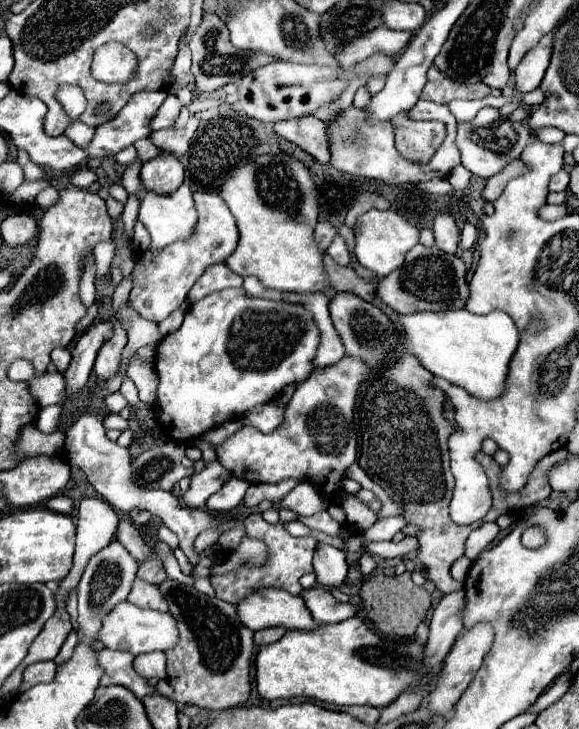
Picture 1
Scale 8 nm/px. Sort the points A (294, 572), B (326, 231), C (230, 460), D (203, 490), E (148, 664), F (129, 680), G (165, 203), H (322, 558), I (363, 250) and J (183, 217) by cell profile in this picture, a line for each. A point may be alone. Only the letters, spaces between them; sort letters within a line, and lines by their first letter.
A
B
C
D
E
F
G J
H
I

